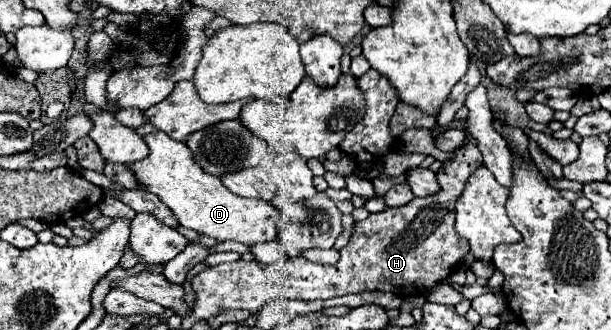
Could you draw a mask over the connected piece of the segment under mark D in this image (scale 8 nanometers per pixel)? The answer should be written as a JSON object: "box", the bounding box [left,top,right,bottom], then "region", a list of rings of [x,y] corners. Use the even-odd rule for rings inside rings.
{"box":[126,131,280,247],"region":[[[156,131],[142,137],[148,145],[148,157],[128,163],[126,167],[134,173],[134,179],[150,193],[154,193],[180,221],[180,225],[194,229],[198,233],[210,235],[218,241],[240,241],[248,247],[264,241],[272,241],[278,235],[276,221],[280,213],[272,203],[262,199],[244,199],[234,195],[228,187],[220,183],[218,177],[212,177],[202,171],[198,163],[194,163],[190,149],[170,139],[166,133]]]}

